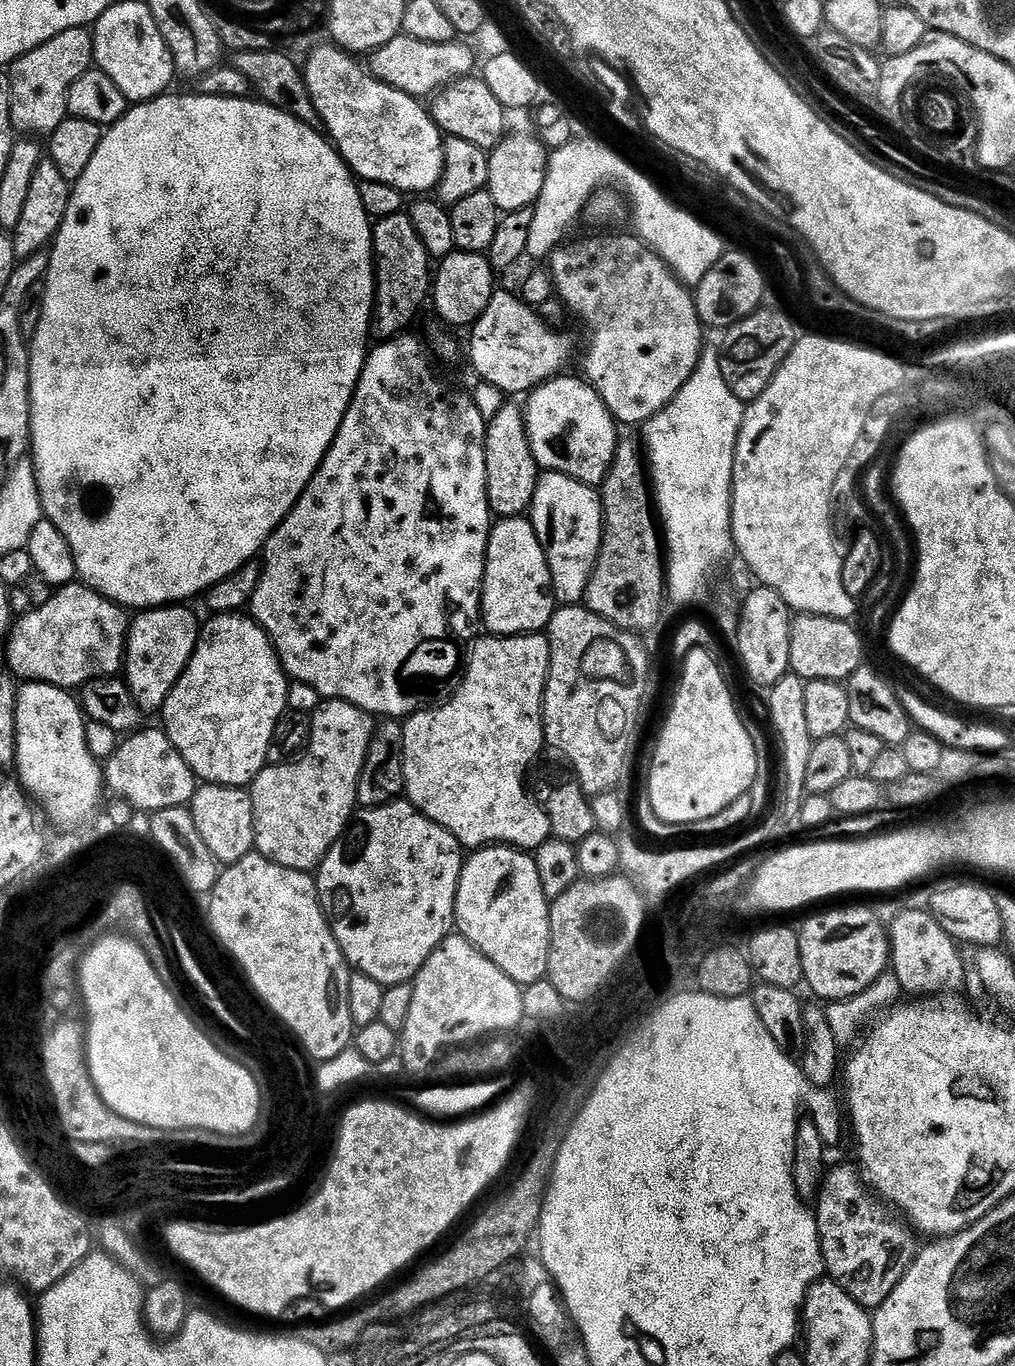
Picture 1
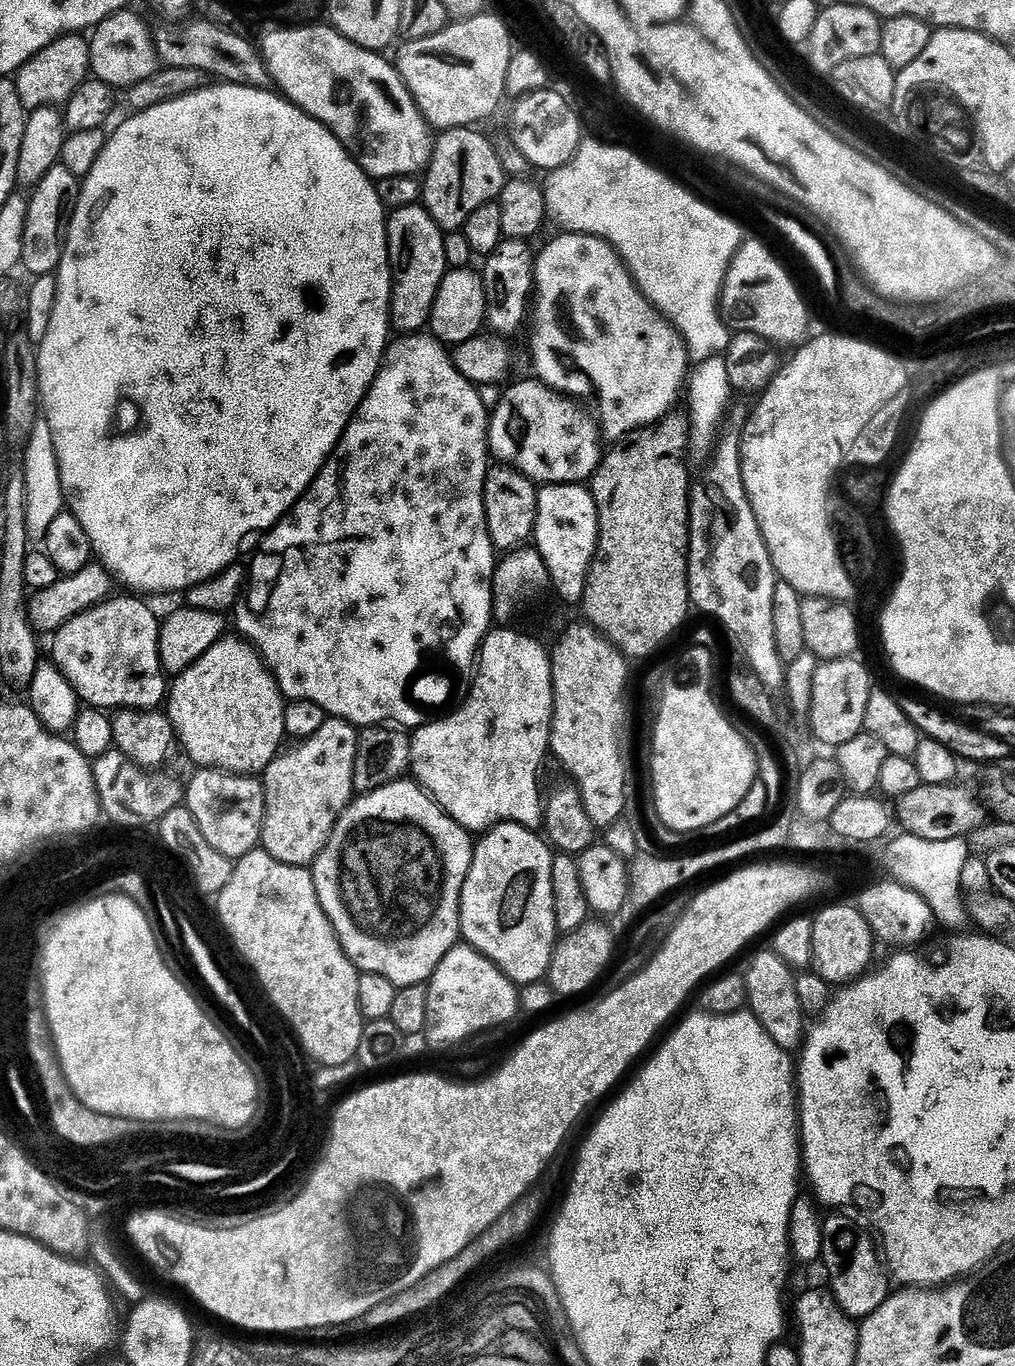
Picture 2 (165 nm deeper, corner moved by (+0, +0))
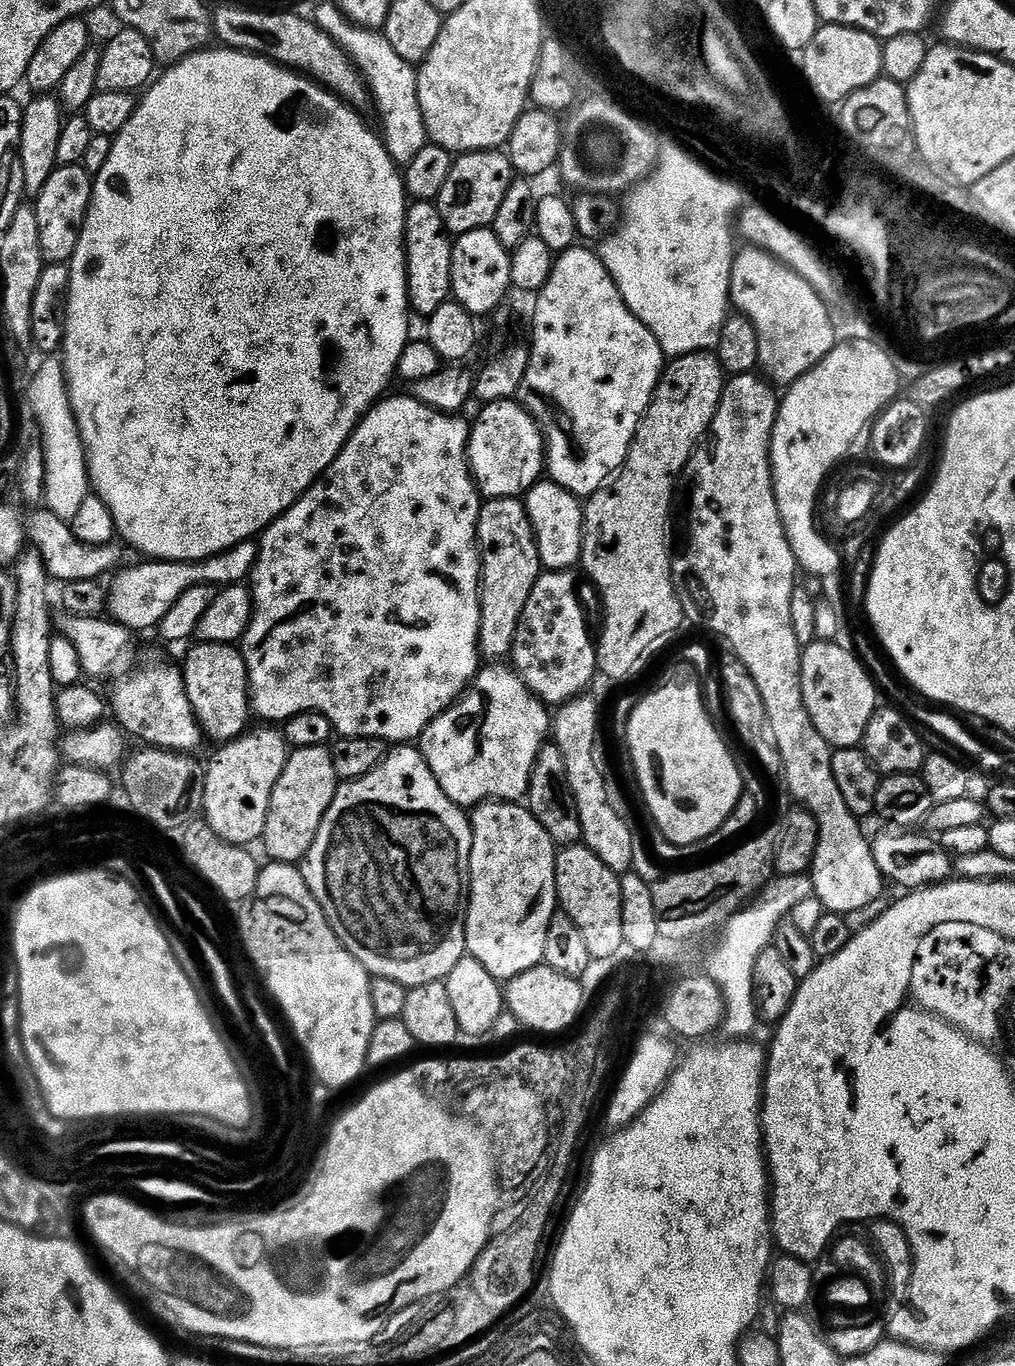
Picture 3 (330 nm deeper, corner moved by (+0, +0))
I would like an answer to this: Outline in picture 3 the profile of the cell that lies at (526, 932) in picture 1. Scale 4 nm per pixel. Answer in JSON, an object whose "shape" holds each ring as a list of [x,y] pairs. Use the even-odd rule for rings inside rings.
{"shape":[[[497,798],[488,799],[483,804],[475,805],[470,819],[472,821],[472,849],[470,850],[470,887],[464,917],[464,933],[466,934],[464,947],[467,955],[473,956],[478,962],[482,962],[482,966],[486,966],[486,970],[490,970],[490,974],[495,980],[507,982],[514,979],[518,974],[544,963],[546,934],[550,930],[550,922],[553,916],[558,911],[558,897],[556,895],[556,853],[558,845],[538,822],[536,815],[520,802],[509,802]]]}

